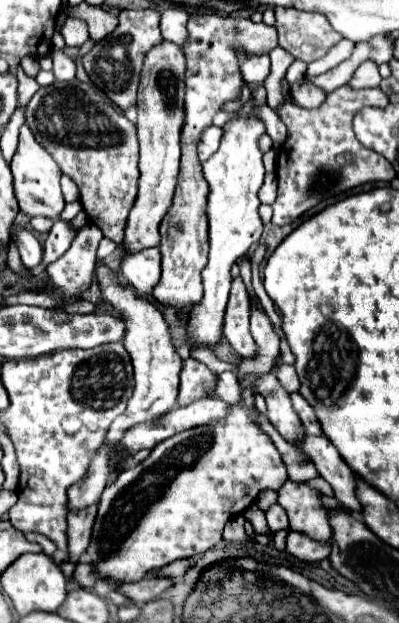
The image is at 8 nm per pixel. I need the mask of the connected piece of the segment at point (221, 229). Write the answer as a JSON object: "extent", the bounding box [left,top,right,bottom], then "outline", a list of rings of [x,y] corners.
{"extent":[187,117,265,349],"outline":[[[235,117],[225,125],[225,135],[219,151],[203,163],[203,175],[211,187],[209,215],[209,263],[203,269],[203,299],[193,305],[187,321],[189,349],[215,349],[223,341],[225,305],[231,289],[231,267],[243,257],[253,243],[259,241],[263,223],[259,219],[259,189],[265,179],[261,151],[257,139],[265,133],[265,125],[257,117]]]}

